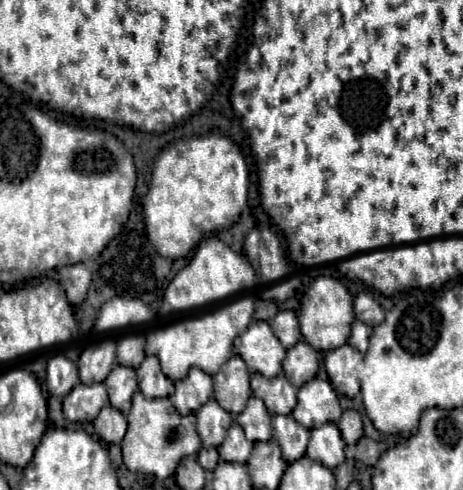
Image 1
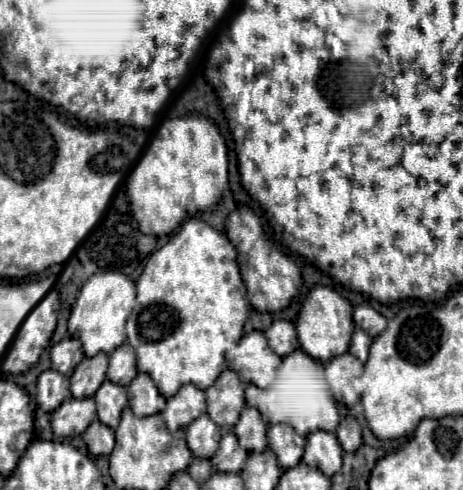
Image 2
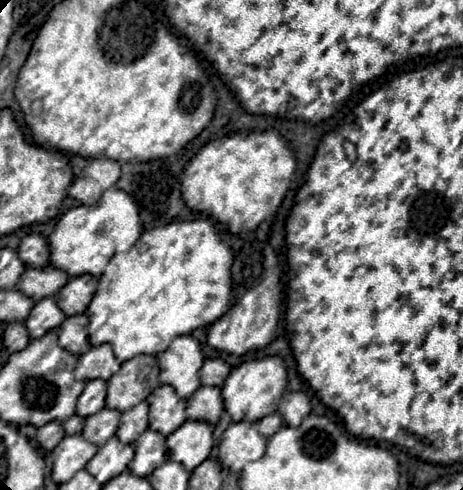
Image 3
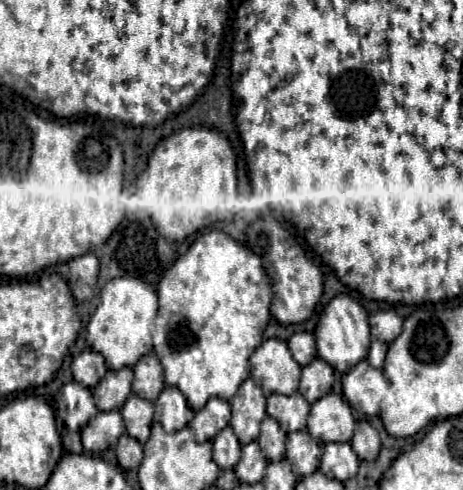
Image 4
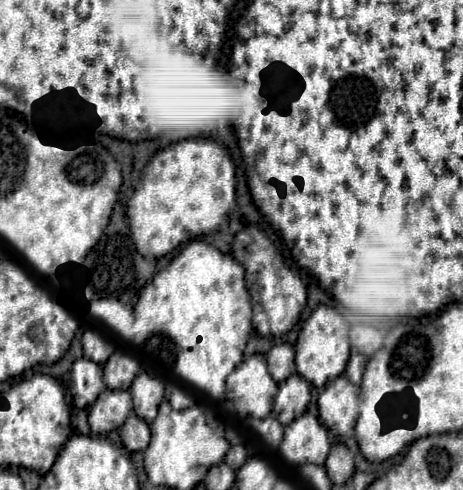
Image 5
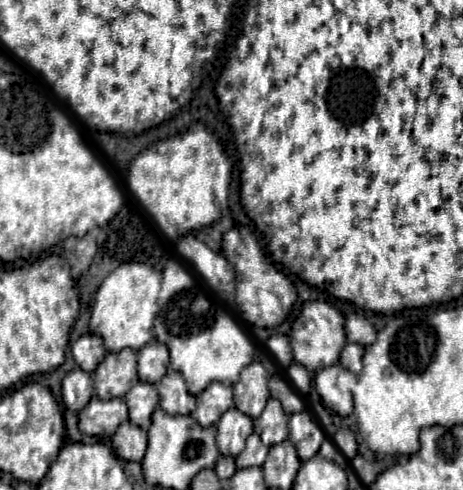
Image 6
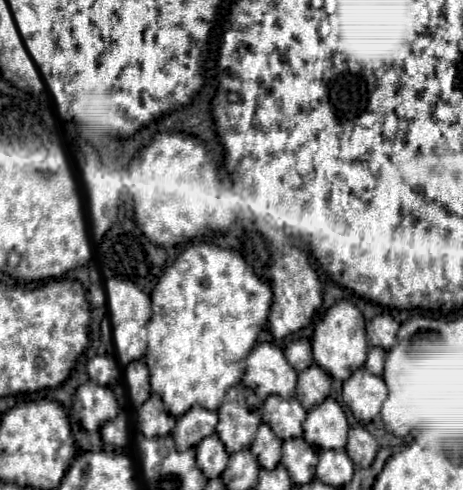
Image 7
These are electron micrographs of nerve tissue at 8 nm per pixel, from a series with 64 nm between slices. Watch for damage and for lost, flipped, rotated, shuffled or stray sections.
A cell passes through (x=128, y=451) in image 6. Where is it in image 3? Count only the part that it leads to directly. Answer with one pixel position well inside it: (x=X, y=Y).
(x=16, y=338)

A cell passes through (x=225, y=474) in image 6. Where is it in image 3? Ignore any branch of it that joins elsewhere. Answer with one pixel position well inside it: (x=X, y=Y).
(x=74, y=426)

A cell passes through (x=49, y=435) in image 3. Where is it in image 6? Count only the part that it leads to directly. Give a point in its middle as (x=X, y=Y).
(x=206, y=487)

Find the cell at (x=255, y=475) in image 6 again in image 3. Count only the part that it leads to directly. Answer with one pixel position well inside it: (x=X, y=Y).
(x=74, y=452)

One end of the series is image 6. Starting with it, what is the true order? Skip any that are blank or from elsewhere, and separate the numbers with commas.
6, 1, 2, 5, 4, 7, 3

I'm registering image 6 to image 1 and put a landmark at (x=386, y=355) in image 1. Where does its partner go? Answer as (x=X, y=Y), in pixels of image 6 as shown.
(x=381, y=375)

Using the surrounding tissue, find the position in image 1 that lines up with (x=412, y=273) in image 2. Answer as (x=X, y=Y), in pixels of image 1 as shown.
(x=413, y=263)

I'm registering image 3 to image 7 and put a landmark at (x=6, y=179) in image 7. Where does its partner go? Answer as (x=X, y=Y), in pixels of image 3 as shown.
(x=76, y=39)

